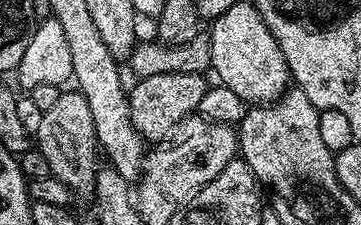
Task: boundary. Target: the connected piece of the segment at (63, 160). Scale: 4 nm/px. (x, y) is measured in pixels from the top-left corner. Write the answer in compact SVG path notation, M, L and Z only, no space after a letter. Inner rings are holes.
M63 90L59 98L43 114L39 122L39 130L35 134L36 151L47 158L49 174L59 178L63 186L73 191L74 197L92 197L97 181L99 167L99 145L95 134L95 122L91 118L91 106L87 106L87 98L76 90Z

